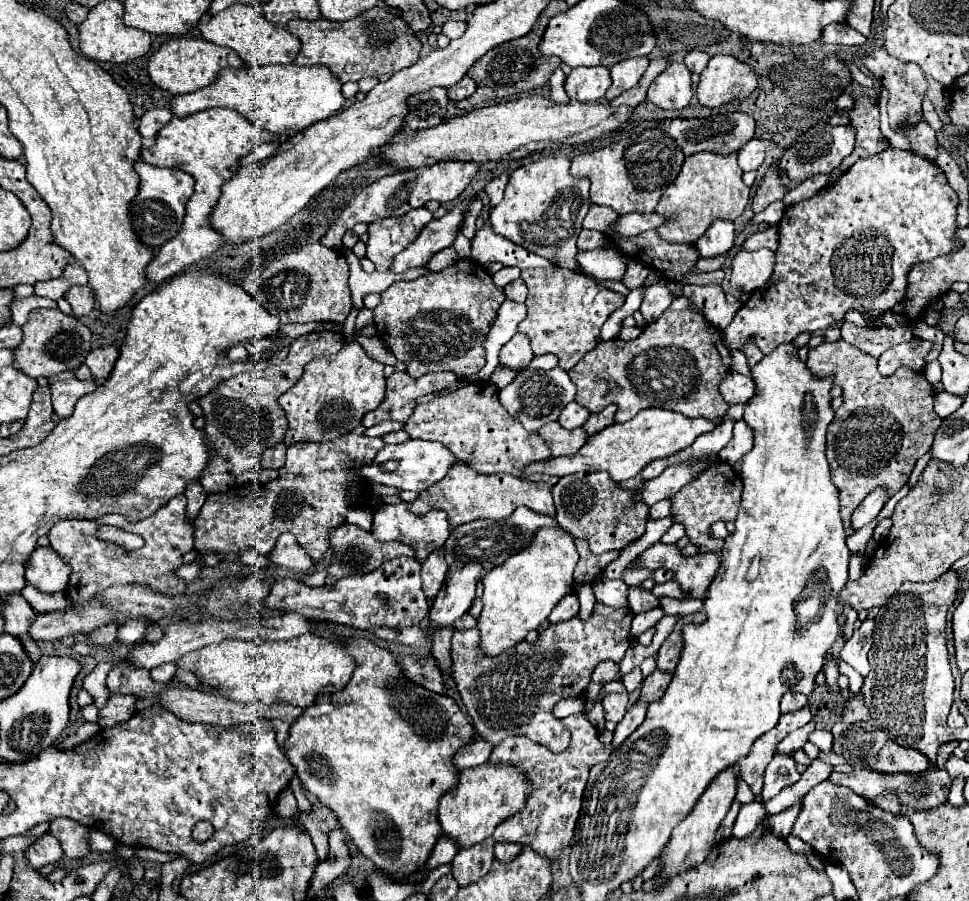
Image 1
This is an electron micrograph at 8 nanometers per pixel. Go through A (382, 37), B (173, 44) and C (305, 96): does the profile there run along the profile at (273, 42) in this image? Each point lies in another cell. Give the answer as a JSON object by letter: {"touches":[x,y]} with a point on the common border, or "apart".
{"A":{"touches":[298,41]},"B":{"touches":[226,47]},"C":{"touches":[268,64]}}

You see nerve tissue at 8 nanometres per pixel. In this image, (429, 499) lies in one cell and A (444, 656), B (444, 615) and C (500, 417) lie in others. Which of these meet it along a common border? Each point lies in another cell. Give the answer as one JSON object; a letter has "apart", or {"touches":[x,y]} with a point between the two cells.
{"A":"apart","B":{"touches":[506,518]},"C":{"touches":[486,474]}}

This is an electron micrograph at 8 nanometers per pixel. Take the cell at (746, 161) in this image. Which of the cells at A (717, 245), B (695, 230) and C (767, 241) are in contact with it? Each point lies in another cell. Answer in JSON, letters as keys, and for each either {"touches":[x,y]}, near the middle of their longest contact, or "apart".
{"A":"apart","B":{"touches":[738,163]},"C":"apart"}

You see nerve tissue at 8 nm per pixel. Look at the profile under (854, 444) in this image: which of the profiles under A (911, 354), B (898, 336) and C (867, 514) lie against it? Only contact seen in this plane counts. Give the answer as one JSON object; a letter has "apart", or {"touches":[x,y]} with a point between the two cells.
{"A":{"touches":[896,370]},"B":{"touches":[859,349]},"C":{"touches":[873,491]}}

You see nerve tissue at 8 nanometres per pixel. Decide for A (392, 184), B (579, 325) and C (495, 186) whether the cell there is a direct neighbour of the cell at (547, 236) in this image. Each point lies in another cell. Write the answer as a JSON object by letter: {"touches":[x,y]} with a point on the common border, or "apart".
{"A":"apart","B":{"touches":[568,269]},"C":{"touches":[503,191]}}

